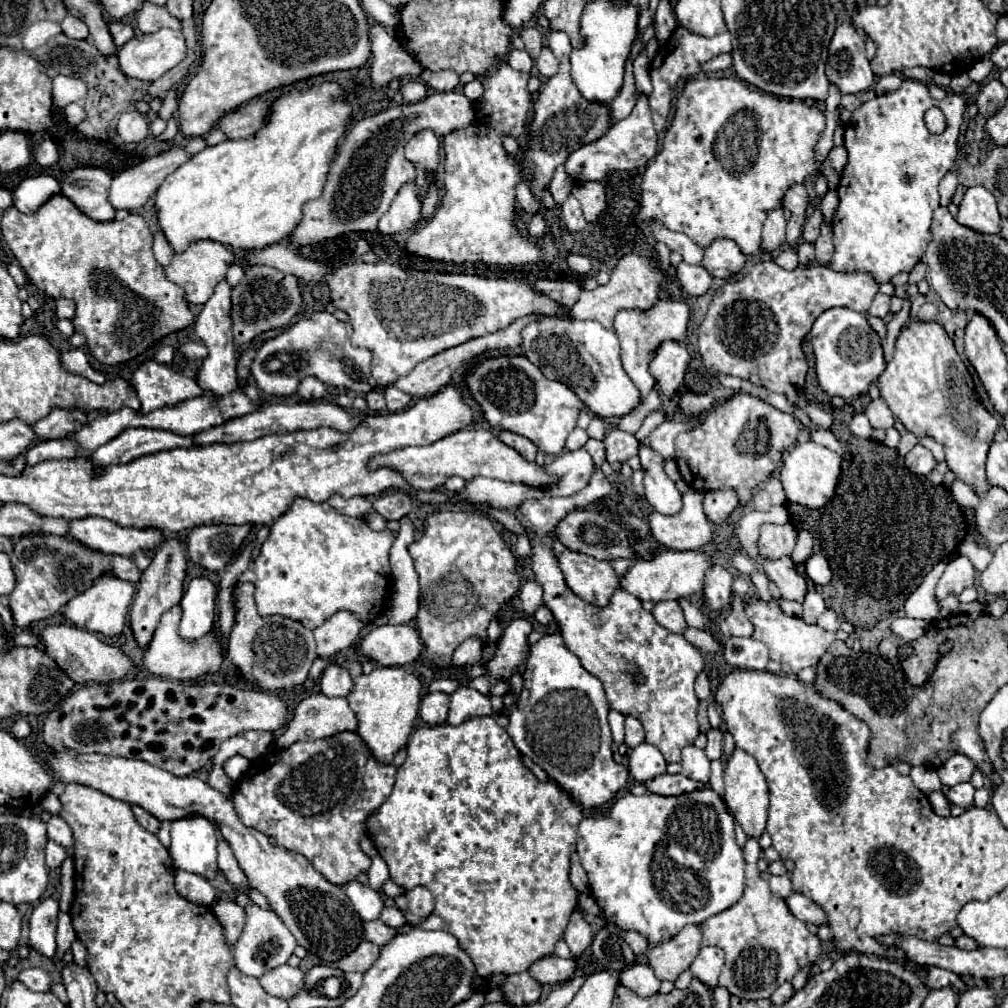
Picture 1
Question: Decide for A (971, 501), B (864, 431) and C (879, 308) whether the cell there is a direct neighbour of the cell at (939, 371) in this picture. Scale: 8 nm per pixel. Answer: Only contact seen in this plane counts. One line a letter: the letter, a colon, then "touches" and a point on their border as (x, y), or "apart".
A: touches (969, 486)
B: apart
C: apart

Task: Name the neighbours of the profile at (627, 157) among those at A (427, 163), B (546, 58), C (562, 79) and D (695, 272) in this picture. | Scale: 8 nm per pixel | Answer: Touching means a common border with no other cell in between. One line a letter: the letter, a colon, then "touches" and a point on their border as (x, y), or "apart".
A: apart
B: apart
C: touches (572, 152)
D: apart

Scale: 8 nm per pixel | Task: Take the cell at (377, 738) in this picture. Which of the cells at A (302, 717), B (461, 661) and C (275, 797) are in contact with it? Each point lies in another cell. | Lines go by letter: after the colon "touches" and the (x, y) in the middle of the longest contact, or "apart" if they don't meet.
A: touches (352, 711)
B: apart
C: touches (369, 750)

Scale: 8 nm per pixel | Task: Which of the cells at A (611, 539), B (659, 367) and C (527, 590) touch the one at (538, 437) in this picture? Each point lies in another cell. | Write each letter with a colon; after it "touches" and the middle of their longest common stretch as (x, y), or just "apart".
A: apart
B: apart
C: apart

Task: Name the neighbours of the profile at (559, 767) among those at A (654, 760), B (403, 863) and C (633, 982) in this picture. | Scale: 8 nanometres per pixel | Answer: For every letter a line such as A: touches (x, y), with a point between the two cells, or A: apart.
A: touches (628, 771)
B: touches (567, 793)
C: apart

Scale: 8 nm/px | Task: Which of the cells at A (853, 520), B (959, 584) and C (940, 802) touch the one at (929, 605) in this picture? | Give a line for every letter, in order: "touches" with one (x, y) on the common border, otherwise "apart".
A: touches (921, 581)
B: touches (940, 578)
C: apart

